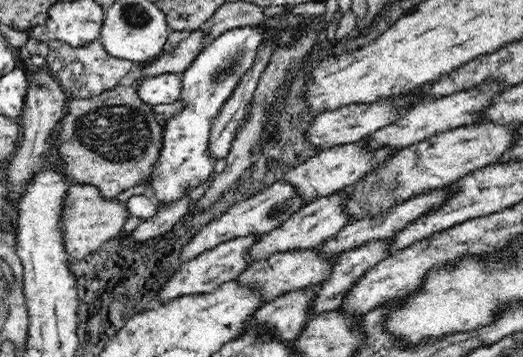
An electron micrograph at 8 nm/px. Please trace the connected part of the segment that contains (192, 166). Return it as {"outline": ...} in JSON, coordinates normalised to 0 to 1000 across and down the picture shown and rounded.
{"outline":[[[499,73],[449,78],[415,109],[403,109],[384,154],[377,154],[363,185],[346,207],[350,246],[344,277],[354,305],[335,331],[312,342],[312,420],[289,487],[272,513],[287,515],[285,549],[306,566],[331,566],[350,549],[358,527],[380,521],[411,459],[411,443],[398,431],[400,359],[411,336],[419,303],[484,188],[497,120],[505,112]]]}

